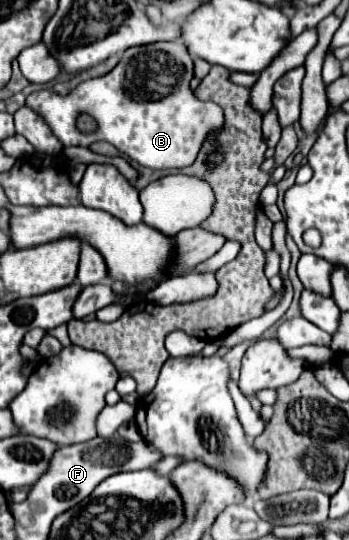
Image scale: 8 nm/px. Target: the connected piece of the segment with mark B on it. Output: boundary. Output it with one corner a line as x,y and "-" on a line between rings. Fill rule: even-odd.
154,42
144,46
134,46
126,50
118,62
118,66
108,72
106,76
92,78
86,82
80,82
70,94
60,96
52,90
40,90
32,92
26,98
26,106
32,108
36,114
42,116
42,120
50,126
52,134
62,142
62,146
90,146
92,142
106,140
114,144
122,154
130,156
140,166
156,168
156,170
168,170
168,168
186,168
192,166
196,160
204,140
212,132
220,132
224,126
224,112
214,102
200,102
194,98
190,90
192,80
192,58
186,54
186,48
180,46
180,42
-
80,114
88,114
96,120
96,130
86,134
80,132
76,126
76,118

